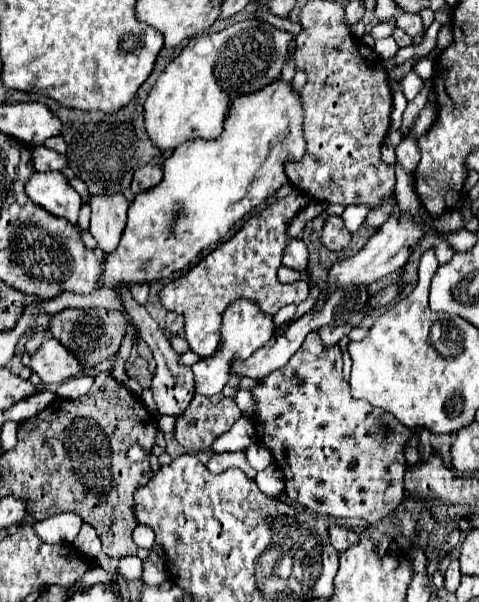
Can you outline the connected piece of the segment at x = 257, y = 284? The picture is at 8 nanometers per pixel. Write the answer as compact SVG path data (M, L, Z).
M293 189L285 199L277 199L257 215L245 221L245 225L225 243L221 243L215 251L203 257L195 267L191 267L185 275L175 281L169 281L159 291L159 301L167 311L181 313L185 317L185 339L199 357L209 357L221 337L221 321L225 309L237 299L257 301L259 311L263 315L275 315L281 307L289 303L301 303L309 287L307 283L291 283L283 285L277 279L277 269L281 267L281 257L285 245L293 239L287 233L291 219L309 205L309 195Z

